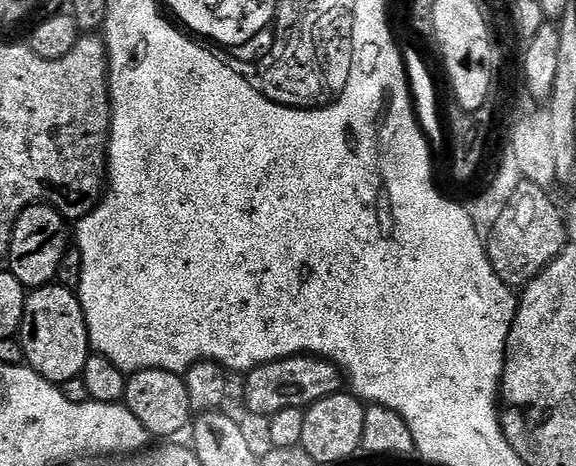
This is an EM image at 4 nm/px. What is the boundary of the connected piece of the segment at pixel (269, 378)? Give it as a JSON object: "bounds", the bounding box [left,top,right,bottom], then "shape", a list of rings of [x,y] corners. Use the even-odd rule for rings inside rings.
{"bounds":[245,355,344,419],"shape":[[[301,355],[270,361],[249,371],[245,379],[246,405],[252,412],[259,413],[263,419],[288,407],[305,410],[320,399],[339,392],[344,385],[343,370],[334,361],[317,355]]]}

